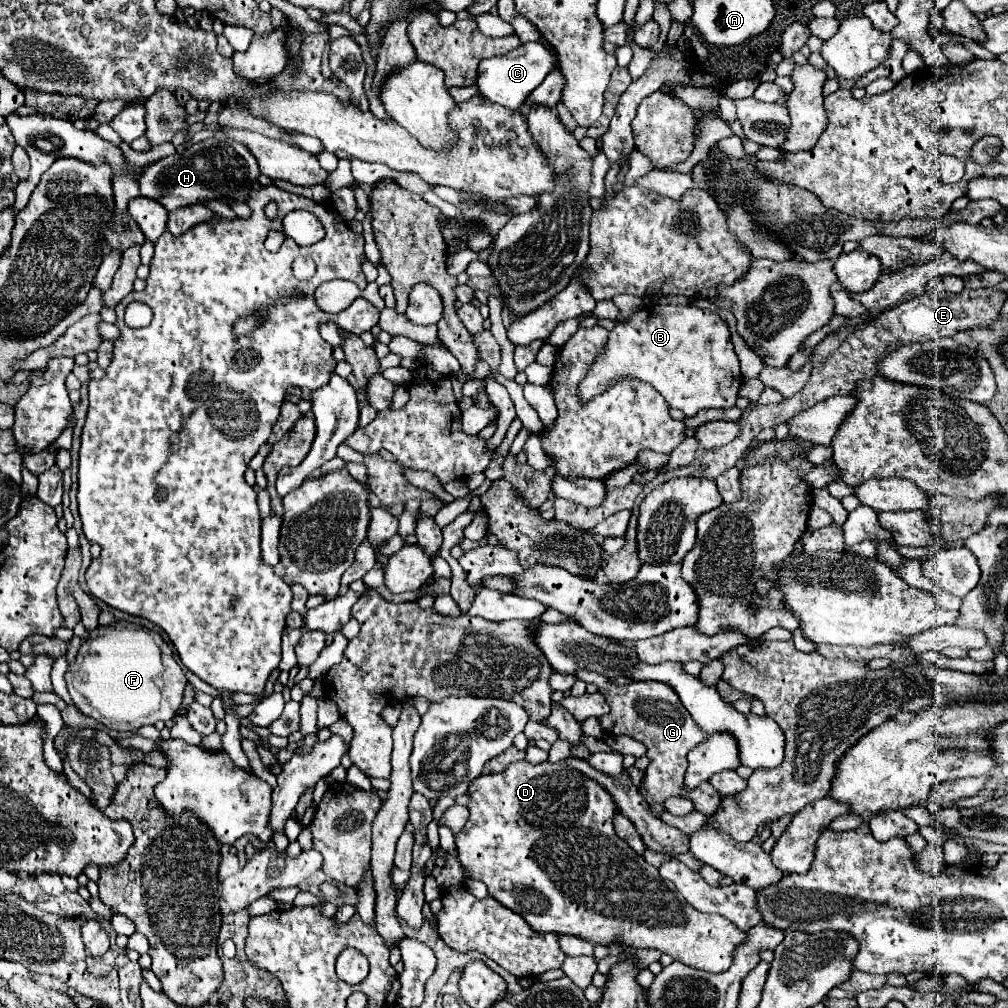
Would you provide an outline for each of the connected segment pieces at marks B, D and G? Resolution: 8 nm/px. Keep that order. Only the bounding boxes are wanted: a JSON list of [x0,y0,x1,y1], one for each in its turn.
[[579,306,743,416],[455,760,747,974],[577,670,721,816]]

